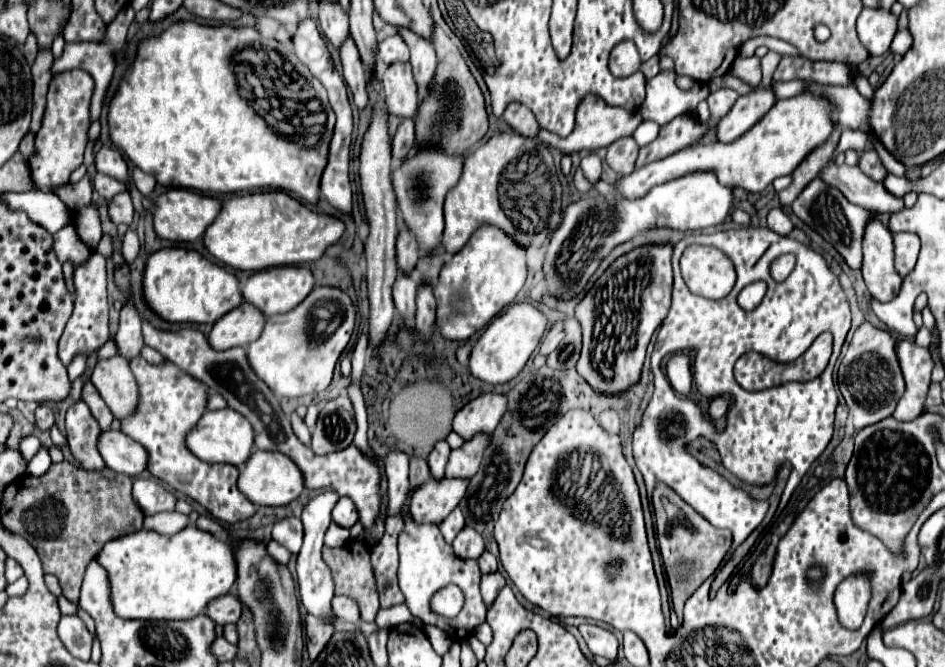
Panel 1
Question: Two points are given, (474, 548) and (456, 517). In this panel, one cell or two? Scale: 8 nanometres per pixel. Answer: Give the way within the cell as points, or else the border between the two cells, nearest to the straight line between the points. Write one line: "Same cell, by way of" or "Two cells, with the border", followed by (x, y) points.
Two cells, with the border (452, 544), (455, 540), (455, 537), (457, 537), (457, 535), (466, 526)

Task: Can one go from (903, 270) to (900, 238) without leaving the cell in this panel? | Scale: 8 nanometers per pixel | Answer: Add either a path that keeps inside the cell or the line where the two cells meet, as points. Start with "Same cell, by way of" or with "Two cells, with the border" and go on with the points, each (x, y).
Same cell, by way of (902, 269)

